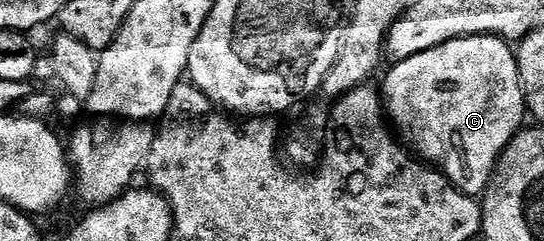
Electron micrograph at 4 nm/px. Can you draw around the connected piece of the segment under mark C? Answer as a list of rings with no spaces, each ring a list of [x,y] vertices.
[[[498,35],[457,37],[420,55],[391,64],[384,88],[384,108],[401,140],[423,162],[437,167],[455,187],[477,198],[485,194],[494,165],[527,116],[518,74],[518,59],[511,42]]]

